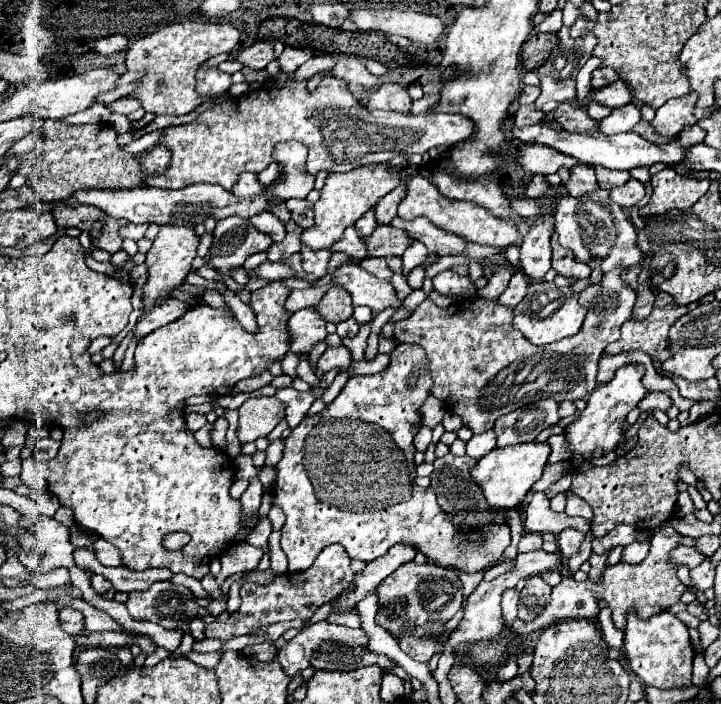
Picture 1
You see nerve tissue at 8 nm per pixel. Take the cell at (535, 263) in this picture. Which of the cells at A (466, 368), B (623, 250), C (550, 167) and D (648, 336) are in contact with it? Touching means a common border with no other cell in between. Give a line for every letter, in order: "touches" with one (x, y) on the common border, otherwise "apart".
A: apart
B: touches (553, 221)
C: apart
D: apart

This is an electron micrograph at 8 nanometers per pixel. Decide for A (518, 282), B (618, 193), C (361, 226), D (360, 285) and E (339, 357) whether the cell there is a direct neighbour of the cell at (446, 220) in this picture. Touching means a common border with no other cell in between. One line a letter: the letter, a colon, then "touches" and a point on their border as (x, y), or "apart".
A: apart
B: apart
C: apart
D: apart
E: apart

